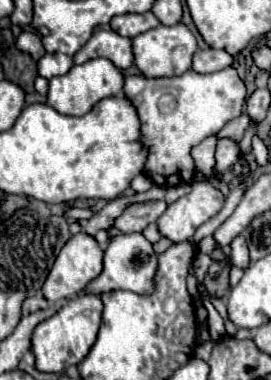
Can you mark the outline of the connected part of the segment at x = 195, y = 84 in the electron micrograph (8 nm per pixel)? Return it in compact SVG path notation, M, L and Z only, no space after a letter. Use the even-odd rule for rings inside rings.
M233 66L211 74L187 70L173 78L125 76L123 92L139 112L143 144L149 146L149 158L143 172L165 188L191 182L195 174L195 164L189 154L191 148L207 136L217 134L229 120L241 116L245 106L245 84Z

